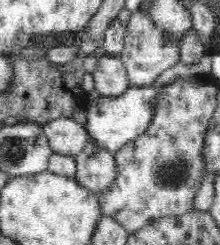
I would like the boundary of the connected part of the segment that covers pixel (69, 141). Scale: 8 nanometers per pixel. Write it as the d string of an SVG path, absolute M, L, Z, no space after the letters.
M55 118L43 125L43 132L49 140L49 147L54 154L77 156L89 142L84 125L74 118Z

